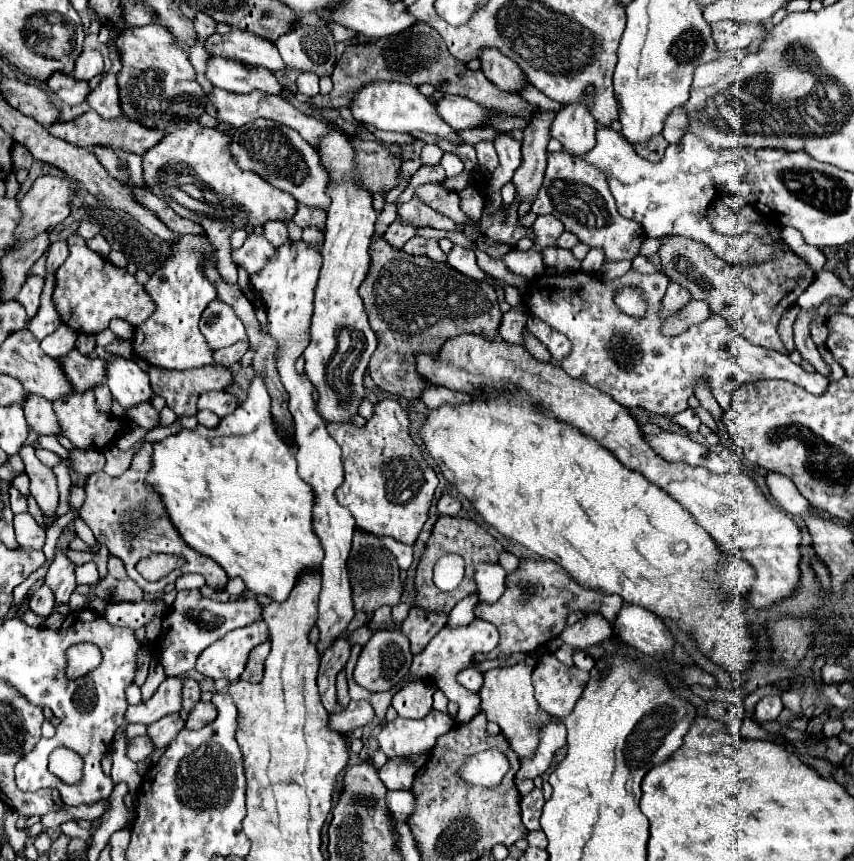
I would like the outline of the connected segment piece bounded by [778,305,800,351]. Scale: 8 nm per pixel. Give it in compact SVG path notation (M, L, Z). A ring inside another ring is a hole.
M800 305L790 307L790 311L786 311L786 315L782 315L782 319L778 323L778 333L782 335L782 343L784 343L784 347L788 351L794 351L794 343L792 343L792 323L794 323L798 311L800 311Z

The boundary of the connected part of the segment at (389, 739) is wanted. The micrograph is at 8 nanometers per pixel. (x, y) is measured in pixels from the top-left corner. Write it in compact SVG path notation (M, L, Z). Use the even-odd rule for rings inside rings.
M430 711L424 719L396 717L386 723L378 735L380 749L388 757L430 751L440 735L450 731L450 721L446 713Z

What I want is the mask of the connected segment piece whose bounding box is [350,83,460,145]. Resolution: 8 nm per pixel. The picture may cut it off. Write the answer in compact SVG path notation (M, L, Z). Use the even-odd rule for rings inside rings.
M370 83L366 87L362 87L362 91L358 91L358 95L354 95L354 103L350 103L350 111L352 115L366 123L372 125L380 131L398 131L398 133L412 133L412 131L424 131L430 135L438 135L448 139L454 145L460 145L456 131L452 127L448 127L436 113L434 103L428 101L418 87L414 85L404 85L404 83Z

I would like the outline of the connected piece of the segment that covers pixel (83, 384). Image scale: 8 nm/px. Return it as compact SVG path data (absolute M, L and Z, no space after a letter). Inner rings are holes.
M72 349L66 357L58 359L62 373L70 381L74 391L86 391L98 383L102 383L106 375L104 359L90 359L76 349Z

